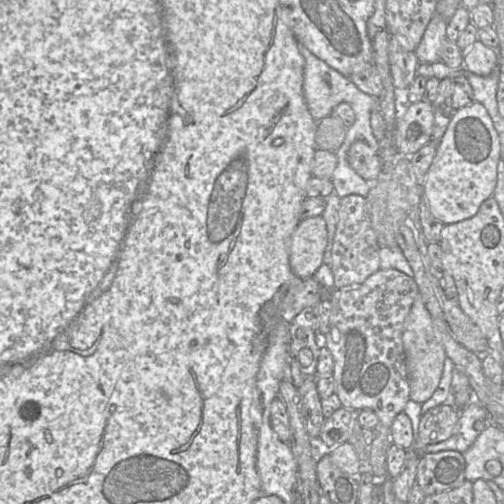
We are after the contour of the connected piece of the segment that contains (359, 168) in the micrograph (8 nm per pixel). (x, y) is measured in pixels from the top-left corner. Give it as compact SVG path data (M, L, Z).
M363 140L355 141L348 150L348 162L364 180L374 183L382 172L382 162L378 151L374 151Z

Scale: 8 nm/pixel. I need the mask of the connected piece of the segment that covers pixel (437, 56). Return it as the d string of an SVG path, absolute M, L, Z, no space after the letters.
M435 12L422 40L415 50L420 63L437 63L441 62L441 49L446 38L446 21L441 15Z

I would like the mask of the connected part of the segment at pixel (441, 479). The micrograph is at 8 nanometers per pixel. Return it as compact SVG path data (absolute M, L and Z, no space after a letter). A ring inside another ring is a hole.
M458 451L425 453L419 460L416 484L426 496L451 490L466 481L465 466Z

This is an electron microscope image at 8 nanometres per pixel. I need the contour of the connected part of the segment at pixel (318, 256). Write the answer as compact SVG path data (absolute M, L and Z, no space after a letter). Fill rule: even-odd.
M322 216L300 220L290 238L289 264L293 274L301 279L313 277L323 264L327 243L327 226Z

